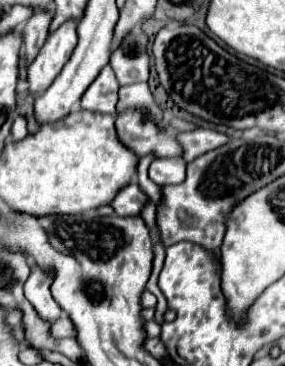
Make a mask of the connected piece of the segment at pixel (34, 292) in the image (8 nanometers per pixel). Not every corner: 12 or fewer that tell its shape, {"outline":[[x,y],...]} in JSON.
{"outline":[[33,265],[25,297],[43,321],[61,317],[47,271]]}

